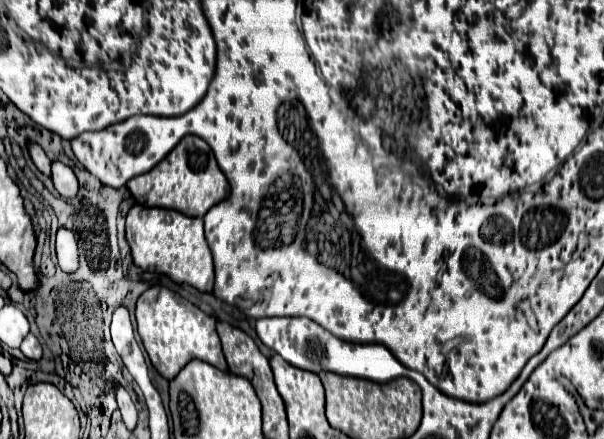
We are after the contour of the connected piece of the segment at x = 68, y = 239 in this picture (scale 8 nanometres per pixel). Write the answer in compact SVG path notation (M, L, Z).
M59 228L55 234L55 248L59 266L65 272L75 272L79 266L79 254L77 254L77 240L75 234L67 228Z

